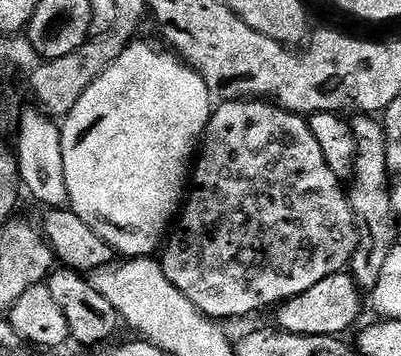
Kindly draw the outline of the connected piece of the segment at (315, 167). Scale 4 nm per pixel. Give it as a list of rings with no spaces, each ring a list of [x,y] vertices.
[[[264,100],[222,101],[209,117],[205,136],[201,139],[199,153],[191,170],[191,189],[183,203],[179,221],[168,235],[159,254],[159,261],[167,280],[171,280],[171,284],[175,284],[175,288],[179,288],[179,292],[183,292],[183,296],[187,296],[187,300],[191,300],[191,304],[195,304],[195,308],[202,310],[209,318],[241,318],[244,314],[253,314],[256,310],[267,309],[268,306],[276,307],[307,292],[307,288],[315,288],[319,280],[327,280],[327,276],[342,273],[352,263],[356,247],[357,222],[353,219],[353,209],[346,187],[342,179],[337,178],[335,172],[331,172],[331,168],[327,168],[323,148],[319,148],[319,140],[311,136],[308,121],[302,115],[293,114],[290,110],[284,110],[281,106],[274,106],[272,102]]]

